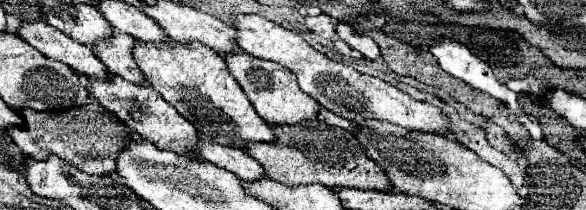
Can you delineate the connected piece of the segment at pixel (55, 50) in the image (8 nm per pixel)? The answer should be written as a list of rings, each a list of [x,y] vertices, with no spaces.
[[[21,23],[17,29],[17,35],[31,43],[35,49],[39,49],[45,57],[57,59],[65,65],[69,65],[73,71],[85,77],[93,77],[99,81],[107,81],[109,71],[107,67],[95,57],[93,49],[87,45],[79,45],[77,41],[69,39],[65,33],[59,33],[59,29],[47,25],[47,23]]]

